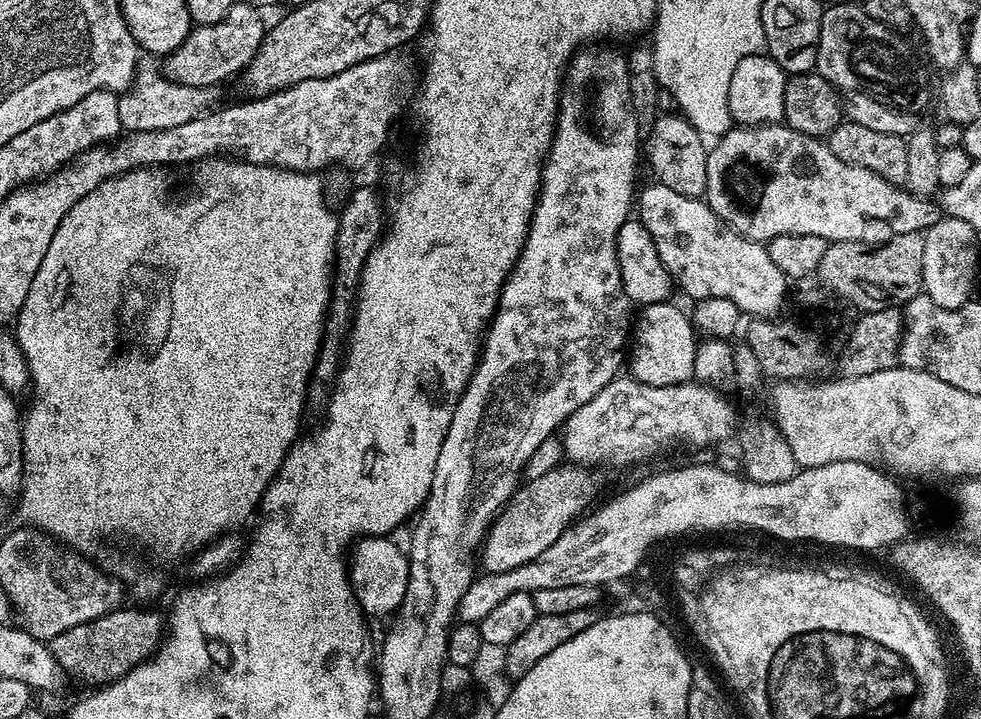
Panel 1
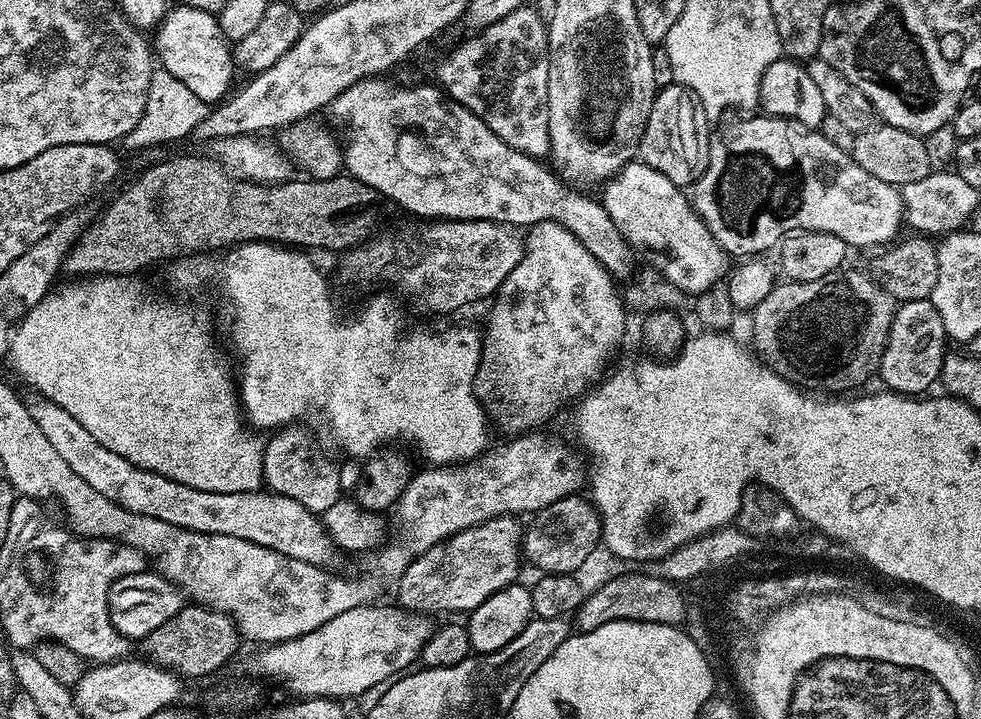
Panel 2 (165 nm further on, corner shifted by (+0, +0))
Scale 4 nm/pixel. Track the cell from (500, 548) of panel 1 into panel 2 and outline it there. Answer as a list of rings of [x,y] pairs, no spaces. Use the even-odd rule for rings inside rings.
[[[515,515],[499,516],[448,536],[418,556],[400,575],[399,607],[417,614],[472,612],[490,594],[517,583],[522,565],[522,524]]]

